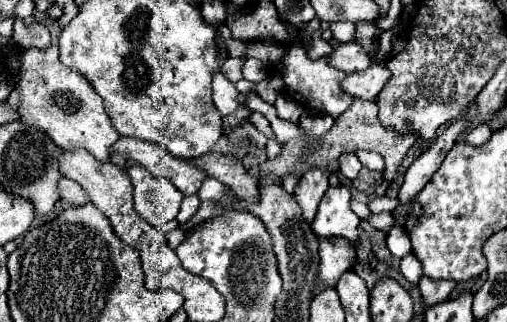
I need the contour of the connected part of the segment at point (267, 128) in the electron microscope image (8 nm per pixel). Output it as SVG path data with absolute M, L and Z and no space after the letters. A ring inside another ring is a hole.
M251 112L251 120L253 120L253 124L255 124L267 138L277 140L277 138L275 138L275 132L273 132L273 128L271 128L271 124L269 124L269 120L267 120L263 114L259 114L259 112Z

